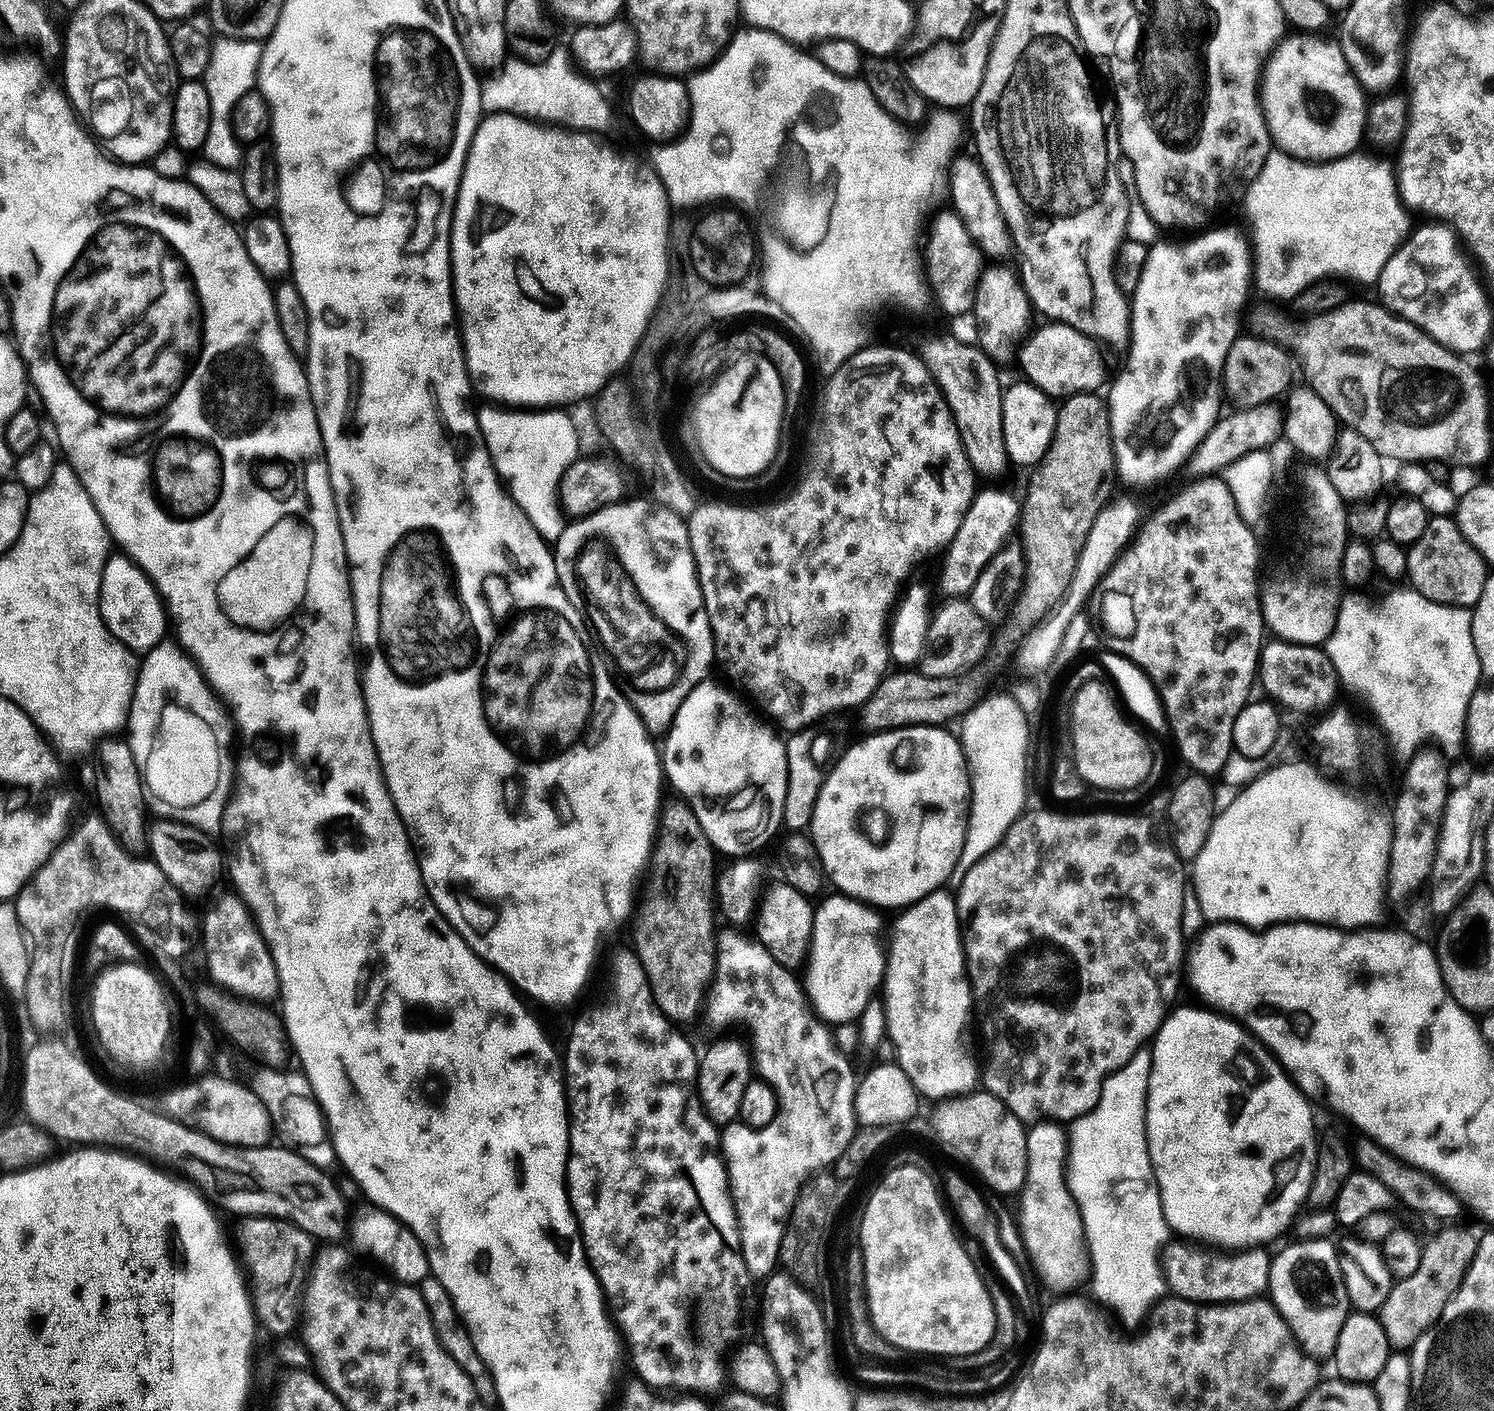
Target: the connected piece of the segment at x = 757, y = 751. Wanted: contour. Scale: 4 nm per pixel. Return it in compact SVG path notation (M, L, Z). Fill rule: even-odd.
M705 682L694 686L694 690L690 690L690 694L686 694L686 698L682 702L682 706L678 706L678 714L674 714L672 725L668 727L666 735L662 740L662 767L667 783L672 784L672 788L677 792L679 799L690 806L690 810L694 812L698 818L698 822L702 822L702 830L706 830L706 838L712 844L713 849L717 853L725 852L728 858L744 858L749 854L756 854L759 848L764 848L776 836L776 831L781 831L784 823L784 803L786 802L786 786L788 785L788 759L786 758L786 750L784 749L785 741L776 737L777 729L775 727L767 728L738 697L735 691L727 692L720 684L712 684L713 682Z

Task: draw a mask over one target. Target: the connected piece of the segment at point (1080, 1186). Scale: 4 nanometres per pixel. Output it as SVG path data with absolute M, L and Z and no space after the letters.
M1145 1046L1137 1050L1134 1058L1126 1062L1114 1074L1106 1078L1102 1086L1102 1094L1094 1106L1085 1116L1080 1116L1070 1124L1070 1147L1068 1149L1068 1163L1066 1165L1066 1175L1068 1177L1068 1189L1072 1191L1072 1197L1078 1210L1080 1211L1081 1226L1083 1228L1083 1242L1086 1245L1087 1259L1090 1261L1090 1276L1092 1272L1092 1292L1108 1308L1113 1308L1116 1312L1121 1312L1128 1320L1143 1321L1149 1315L1150 1309L1165 1295L1166 1281L1164 1269L1162 1267L1162 1249L1169 1243L1170 1229L1166 1218L1162 1214L1162 1202L1160 1201L1160 1191L1156 1185L1156 1179L1152 1173L1152 1163L1148 1157L1148 1139L1146 1138L1146 1102L1148 1101L1148 1083L1150 1082L1150 1066L1152 1065L1152 1049Z

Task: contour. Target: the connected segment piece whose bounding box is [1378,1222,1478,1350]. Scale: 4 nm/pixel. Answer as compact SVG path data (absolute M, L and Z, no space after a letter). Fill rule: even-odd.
M1452 1222L1440 1226L1429 1240L1423 1241L1422 1262L1410 1278L1396 1280L1392 1285L1386 1302L1380 1308L1378 1319L1382 1330L1386 1330L1389 1349L1408 1350L1438 1322L1446 1302L1458 1290L1466 1270L1476 1253L1477 1233L1468 1228L1459 1228L1459 1223Z

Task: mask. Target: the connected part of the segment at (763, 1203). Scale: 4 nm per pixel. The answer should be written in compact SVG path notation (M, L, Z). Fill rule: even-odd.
M721 931L716 937L716 979L710 989L709 996L706 1000L706 1016L708 1012L708 1020L716 1028L724 1028L727 1024L738 1019L739 1016L745 1016L748 1024L752 1027L752 1040L750 1039L750 1050L754 1055L754 1068L758 1073L759 1079L764 1080L776 1092L778 1098L778 1111L774 1114L774 1118L769 1122L766 1130L744 1130L741 1131L740 1141L737 1142L736 1148L725 1147L722 1155L728 1170L728 1183L732 1190L732 1201L736 1207L736 1217L738 1218L738 1226L740 1227L740 1249L742 1250L742 1258L748 1267L749 1277L767 1278L777 1271L780 1264L780 1247L782 1246L782 1238L784 1231L788 1225L788 1216L792 1213L792 1207L796 1201L798 1190L803 1186L804 1181L813 1173L827 1169L829 1166L835 1165L836 1160L843 1154L852 1142L852 1137L858 1131L858 1121L856 1119L856 1111L854 1110L854 1098L856 1097L856 1086L858 1083L857 1073L852 1073L852 1064L847 1055L844 1055L836 1048L836 1042L833 1040L833 1033L830 1031L829 1025L821 1020L813 1011L811 1004L806 999L806 993L802 987L801 981L798 979L797 973L791 968L783 968L781 964L775 960L770 952L760 945L755 939L747 940L744 936L739 936L736 932Z

